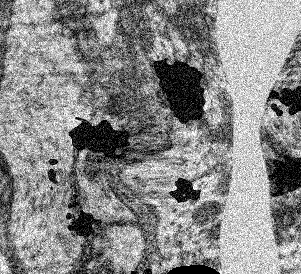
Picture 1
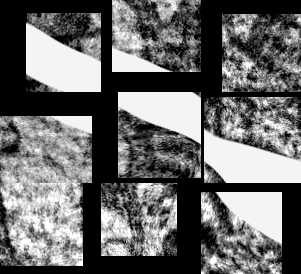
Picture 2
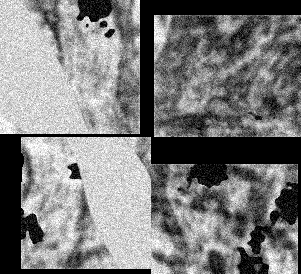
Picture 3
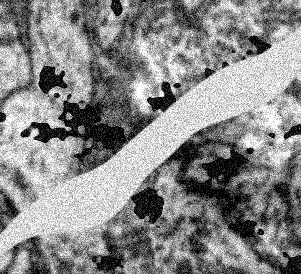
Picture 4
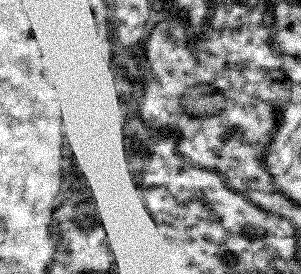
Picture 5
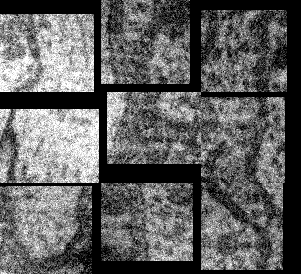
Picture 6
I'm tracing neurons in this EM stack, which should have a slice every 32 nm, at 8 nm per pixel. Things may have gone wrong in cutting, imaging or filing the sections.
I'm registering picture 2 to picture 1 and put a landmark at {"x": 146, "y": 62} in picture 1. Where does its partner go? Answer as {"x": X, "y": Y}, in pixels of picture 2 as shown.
{"x": 196, "y": 45}

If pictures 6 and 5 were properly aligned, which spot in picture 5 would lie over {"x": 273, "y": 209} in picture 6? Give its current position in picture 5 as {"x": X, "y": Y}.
{"x": 294, "y": 202}

